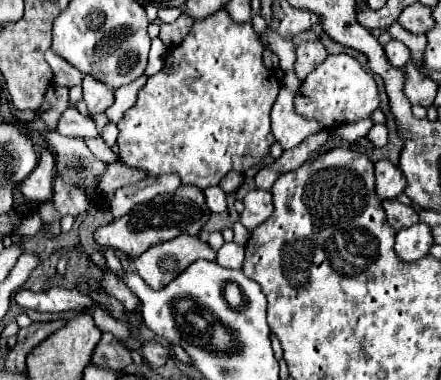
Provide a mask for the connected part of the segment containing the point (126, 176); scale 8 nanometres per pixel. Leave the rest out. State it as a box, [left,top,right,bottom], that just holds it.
[101,163,147,193]

